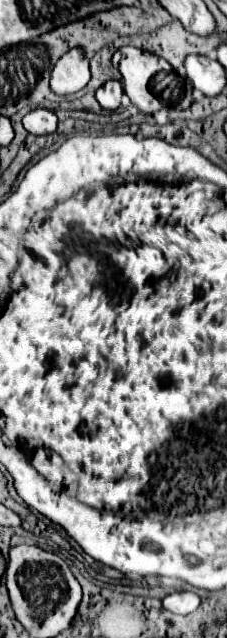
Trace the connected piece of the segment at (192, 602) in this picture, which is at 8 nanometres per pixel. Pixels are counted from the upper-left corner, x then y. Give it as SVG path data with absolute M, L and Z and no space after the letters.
M179 591L179 593L171 593L163 599L163 607L171 613L177 613L177 615L189 615L193 613L197 607L199 607L201 599L197 593L191 593L191 591Z

